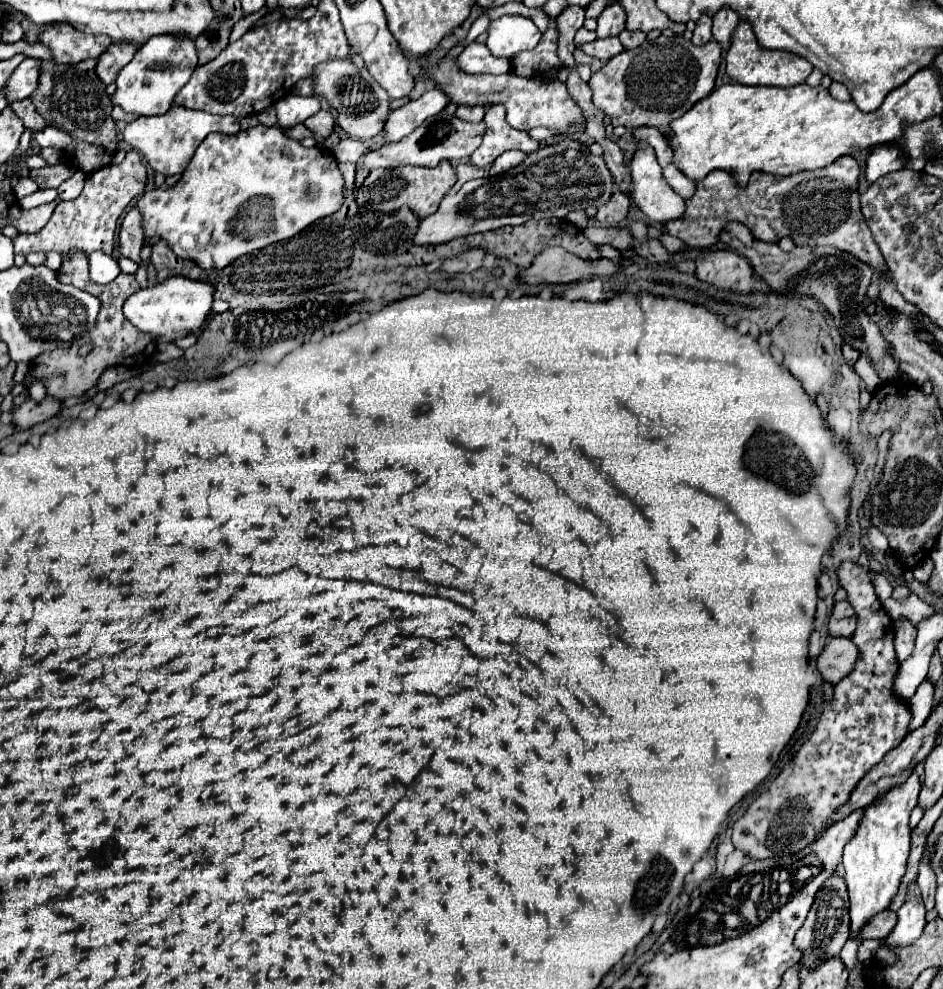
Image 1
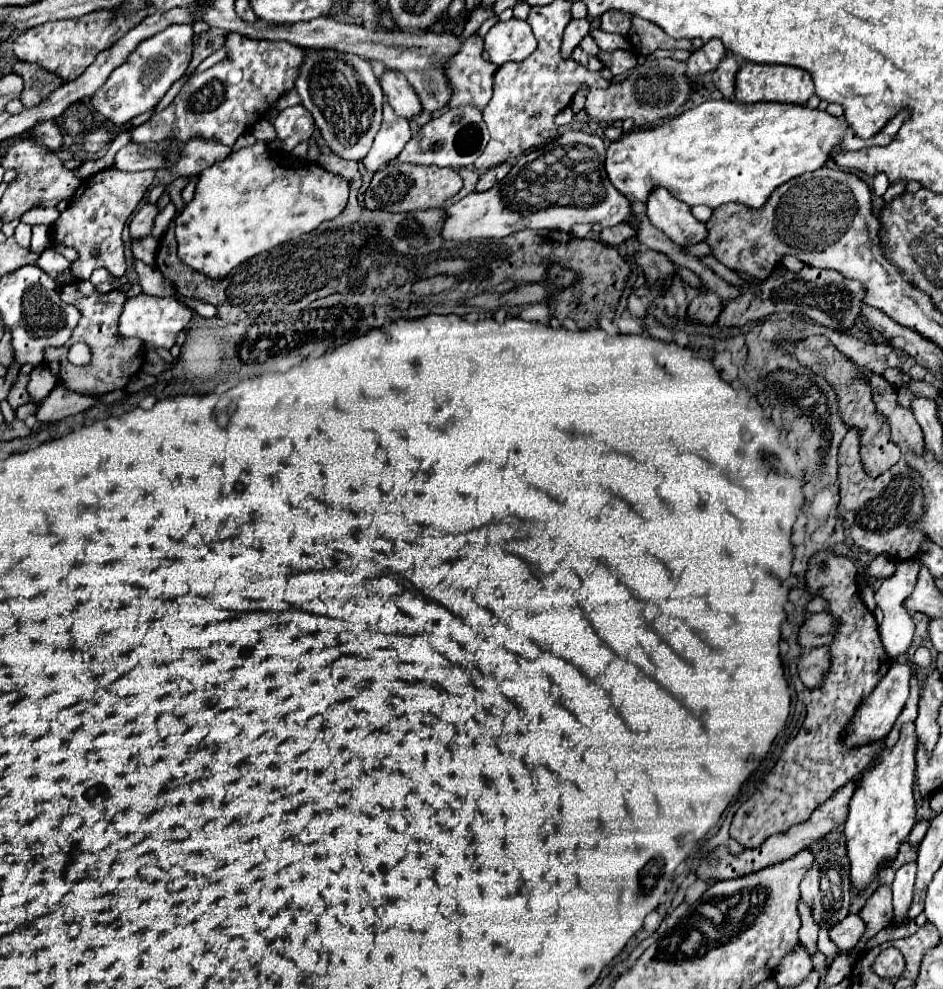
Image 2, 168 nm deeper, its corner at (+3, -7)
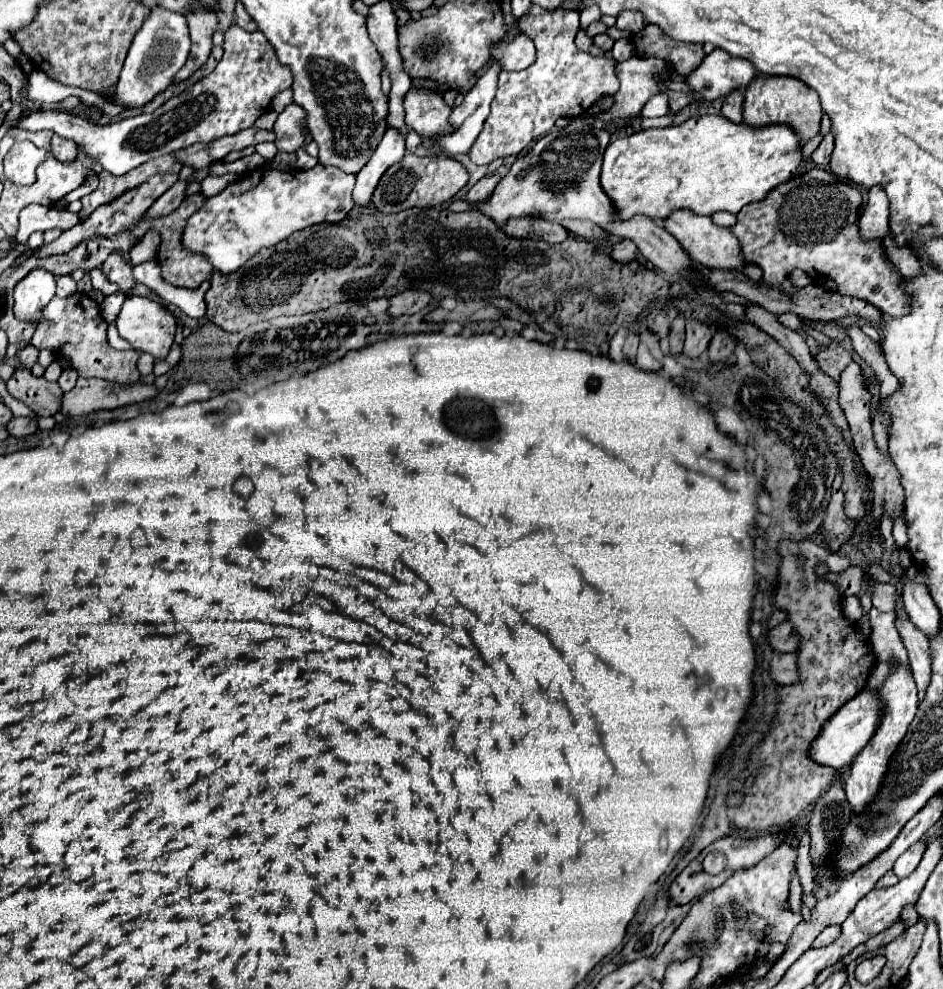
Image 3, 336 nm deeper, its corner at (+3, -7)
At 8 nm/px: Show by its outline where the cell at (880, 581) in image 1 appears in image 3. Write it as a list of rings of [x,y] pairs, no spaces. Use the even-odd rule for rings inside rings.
[[[873,607],[869,611],[869,621],[873,627],[869,642],[873,645],[877,661],[897,659],[899,663],[909,665],[909,655],[905,653],[901,635],[895,629],[895,613],[881,613],[879,609]]]

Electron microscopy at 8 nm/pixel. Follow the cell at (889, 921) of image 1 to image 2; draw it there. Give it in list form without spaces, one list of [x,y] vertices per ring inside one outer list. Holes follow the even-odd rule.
[[[847,915],[845,921],[839,921],[829,929],[829,939],[843,951],[847,953],[851,947],[857,945],[861,935],[865,933],[865,923],[859,915]]]

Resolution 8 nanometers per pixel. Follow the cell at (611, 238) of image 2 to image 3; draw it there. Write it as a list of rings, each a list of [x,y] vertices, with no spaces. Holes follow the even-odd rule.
[[[623,239],[623,241],[619,241],[619,243],[613,245],[611,257],[613,257],[615,261],[619,261],[619,263],[629,263],[629,261],[635,259],[635,255],[637,255],[637,247],[635,247],[633,241],[629,241],[629,239]]]

